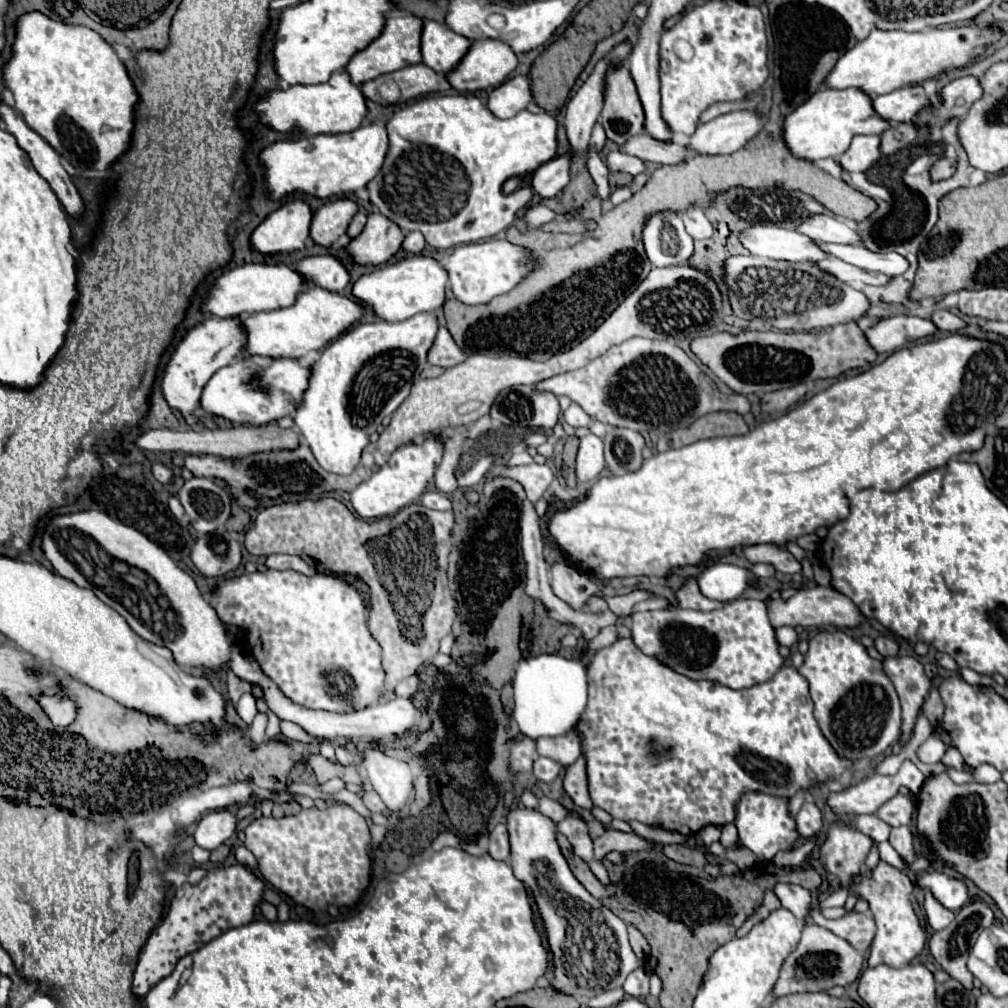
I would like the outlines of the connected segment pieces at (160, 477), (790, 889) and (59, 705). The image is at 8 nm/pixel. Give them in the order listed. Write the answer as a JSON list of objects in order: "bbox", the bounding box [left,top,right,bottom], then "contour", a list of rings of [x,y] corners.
[{"bbox":[153,465,175,485],"contour":[[[153,465],[153,475],[163,485],[173,485],[173,481],[175,481],[175,473],[171,469],[167,469],[165,465]]]},{"bbox":[773,883,811,919],"contour":[[[777,883],[773,891],[779,897],[781,905],[789,909],[797,919],[803,919],[807,915],[811,905],[811,893],[805,887],[791,883]]]},{"bbox":[39,697,75,727],"contour":[[[39,697],[39,703],[57,727],[67,727],[75,719],[75,705],[67,697]]]}]

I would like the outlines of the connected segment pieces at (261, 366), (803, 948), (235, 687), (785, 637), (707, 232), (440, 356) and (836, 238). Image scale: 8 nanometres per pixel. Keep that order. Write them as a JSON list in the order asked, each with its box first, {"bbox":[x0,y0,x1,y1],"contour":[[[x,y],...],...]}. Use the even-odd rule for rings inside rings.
[{"bbox":[201,357,311,425],"contour":[[[237,357],[227,367],[219,369],[203,389],[201,407],[217,417],[225,417],[245,425],[265,425],[293,415],[301,405],[303,393],[309,389],[311,367],[301,365],[299,359],[287,357]]]},{"bbox":[773,923,863,997],"contour":[[[805,923],[801,939],[797,947],[791,951],[791,955],[785,959],[779,979],[773,987],[775,997],[791,995],[791,993],[807,993],[807,991],[827,991],[831,987],[847,987],[851,985],[863,967],[863,955],[845,939],[833,935],[829,929],[815,925],[815,923]]]},{"bbox":[225,669,253,703],"contour":[[[226,669],[225,672],[227,673],[229,697],[231,697],[231,701],[233,701],[233,703],[237,703],[237,701],[239,701],[239,697],[241,697],[243,693],[251,693],[251,691],[253,691],[248,682],[238,678],[232,671]]]},{"bbox":[775,627,797,645],"contour":[[[777,627],[775,637],[781,645],[795,645],[797,643],[797,633],[793,627]]]},{"bbox":[683,207,713,241],"contour":[[[691,207],[685,215],[683,215],[683,223],[687,233],[695,239],[695,241],[703,241],[709,239],[713,235],[713,225],[709,223],[709,219],[705,217],[701,207]]]},{"bbox":[429,325,465,369],"contour":[[[441,325],[439,333],[437,333],[437,343],[433,345],[433,351],[429,351],[429,363],[447,369],[447,367],[455,367],[463,361],[465,361],[465,353],[457,347],[449,329],[445,325]]]},{"bbox":[797,215,863,245],"contour":[[[811,215],[797,227],[797,231],[823,243],[851,243],[851,245],[863,243],[861,235],[853,227],[839,223],[835,217],[829,215]]]}]

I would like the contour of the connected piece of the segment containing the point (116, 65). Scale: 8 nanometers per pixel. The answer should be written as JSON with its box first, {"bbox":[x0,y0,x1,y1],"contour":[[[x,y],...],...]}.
{"bbox":[3,11,139,171],"contour":[[[39,11],[27,13],[17,21],[13,57],[3,67],[3,79],[7,89],[13,93],[15,105],[23,113],[25,123],[39,133],[61,157],[69,159],[73,167],[111,171],[111,167],[129,151],[135,131],[135,109],[139,95],[125,63],[99,33],[81,25],[53,21]]]}

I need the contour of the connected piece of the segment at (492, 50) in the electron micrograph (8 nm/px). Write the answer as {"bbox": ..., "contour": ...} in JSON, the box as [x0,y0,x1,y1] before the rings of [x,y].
{"bbox":[445,39,517,91],"contour":[[[479,39],[455,71],[445,75],[457,91],[499,87],[517,67],[515,51],[501,39]]]}

